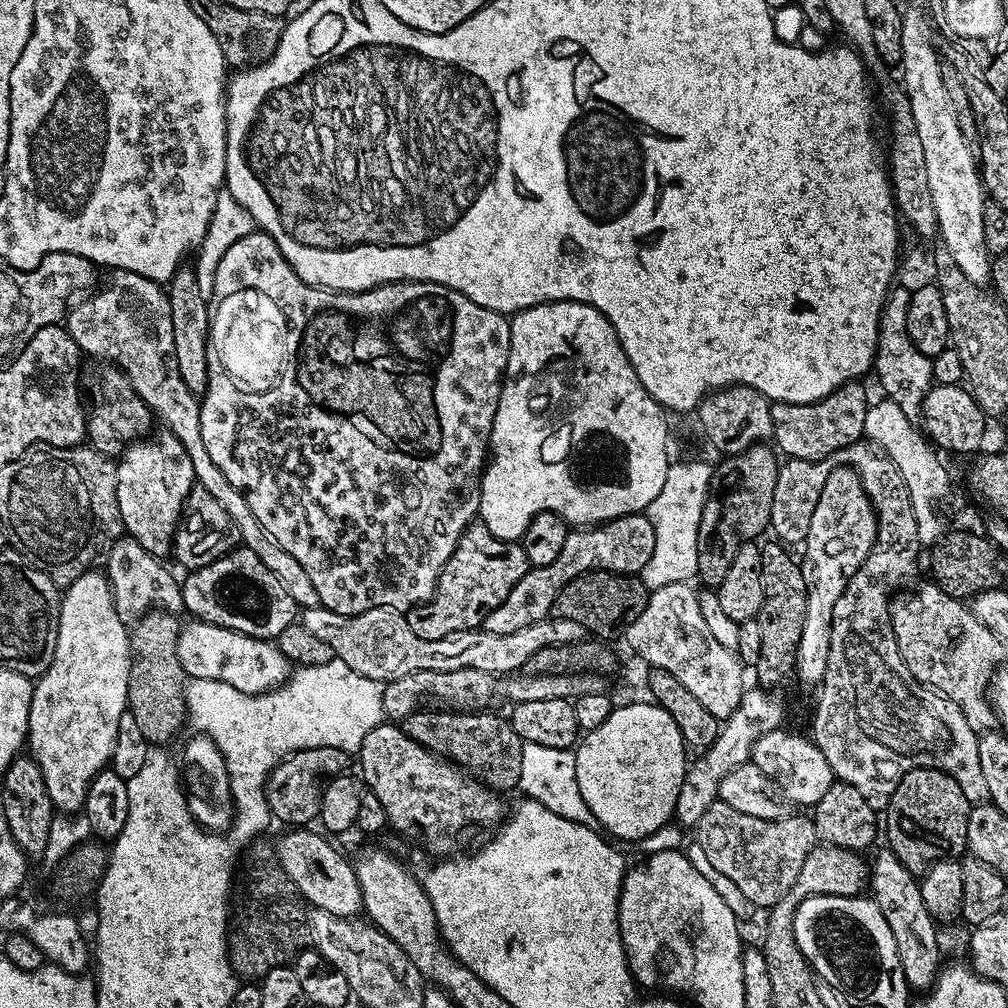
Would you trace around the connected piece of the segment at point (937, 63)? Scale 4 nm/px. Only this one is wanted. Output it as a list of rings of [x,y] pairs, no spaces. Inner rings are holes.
[[[912,4],[905,7],[900,14],[900,29],[902,30],[902,58],[899,67],[904,68],[904,80],[902,87],[908,96],[910,110],[914,114],[914,126],[918,130],[918,139],[922,142],[922,151],[926,154],[926,171],[930,181],[930,198],[934,198],[934,214],[938,214],[938,236],[942,246],[950,250],[950,256],[954,262],[958,262],[958,268],[970,282],[984,286],[992,279],[993,257],[989,255],[985,243],[985,234],[982,230],[982,212],[986,201],[984,182],[980,178],[978,156],[970,145],[969,137],[962,134],[958,119],[955,117],[955,107],[950,104],[950,95],[942,82],[941,63],[942,56],[936,53],[932,45],[932,28],[928,25],[929,13],[923,7]]]

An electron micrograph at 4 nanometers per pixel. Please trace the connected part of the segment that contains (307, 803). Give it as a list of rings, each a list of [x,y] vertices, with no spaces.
[[[318,746],[317,748],[307,748],[306,750],[298,750],[281,760],[272,773],[268,776],[267,782],[264,784],[264,801],[268,804],[268,809],[277,821],[288,824],[284,826],[308,826],[319,817],[320,807],[322,806],[322,794],[324,793],[325,783],[334,776],[347,773],[349,753],[338,750],[334,746]]]

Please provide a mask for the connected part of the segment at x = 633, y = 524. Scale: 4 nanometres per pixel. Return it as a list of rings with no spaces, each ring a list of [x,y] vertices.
[[[644,514],[619,516],[605,524],[577,527],[569,531],[558,558],[554,558],[550,566],[529,567],[514,590],[506,594],[506,602],[486,614],[482,627],[490,634],[514,634],[514,630],[523,630],[525,626],[534,626],[534,622],[547,620],[554,606],[554,598],[558,598],[558,590],[562,590],[566,582],[584,572],[597,570],[640,574],[654,552],[654,542],[654,527]]]

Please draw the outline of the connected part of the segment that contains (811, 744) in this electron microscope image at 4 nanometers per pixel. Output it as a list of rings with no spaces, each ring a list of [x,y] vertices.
[[[781,726],[759,736],[752,747],[750,763],[758,766],[758,770],[762,770],[766,778],[776,783],[783,792],[785,800],[793,805],[815,806],[834,783],[830,762],[826,762],[815,740],[807,735],[804,737],[796,732],[787,732],[786,729],[787,727]]]

